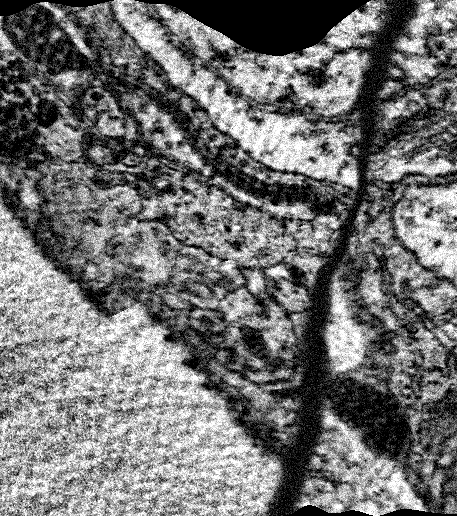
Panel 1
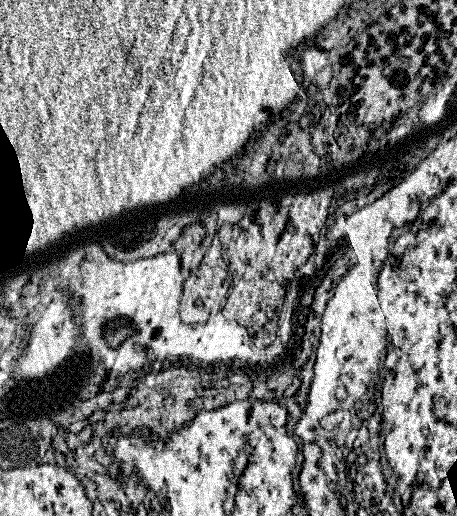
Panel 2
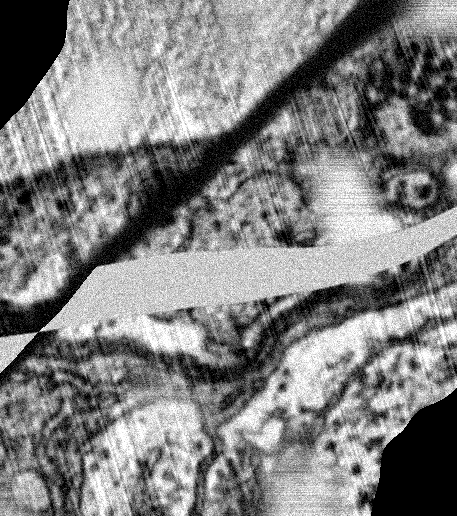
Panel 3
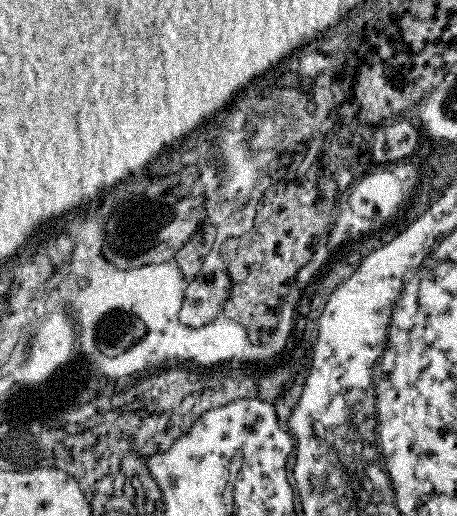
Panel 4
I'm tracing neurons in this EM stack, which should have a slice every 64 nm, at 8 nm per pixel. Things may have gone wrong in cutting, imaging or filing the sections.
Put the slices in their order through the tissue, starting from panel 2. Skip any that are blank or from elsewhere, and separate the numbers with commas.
2, 4, 3, 1

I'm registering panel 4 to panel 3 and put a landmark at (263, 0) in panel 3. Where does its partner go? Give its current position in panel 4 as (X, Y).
(162, 4)

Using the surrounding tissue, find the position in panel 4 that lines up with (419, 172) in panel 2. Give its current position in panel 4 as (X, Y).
(434, 210)

